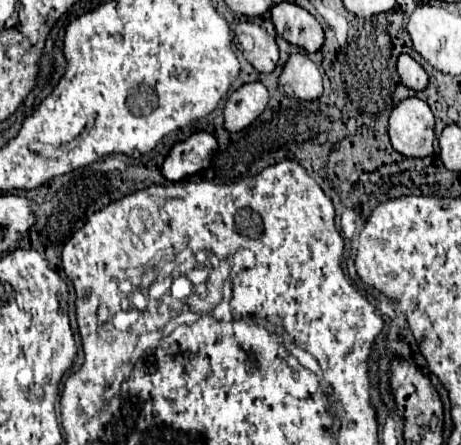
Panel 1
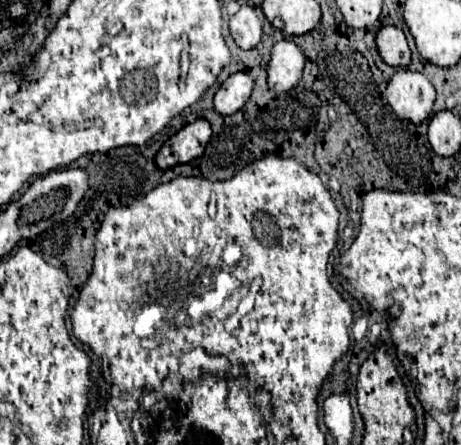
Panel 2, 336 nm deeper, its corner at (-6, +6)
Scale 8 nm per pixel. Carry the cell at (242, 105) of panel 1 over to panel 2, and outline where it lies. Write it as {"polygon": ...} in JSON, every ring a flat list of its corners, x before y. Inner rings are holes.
{"polygon":[[248,73,230,75,214,95,214,107,220,115,238,113,250,99,254,89,254,79]]}

